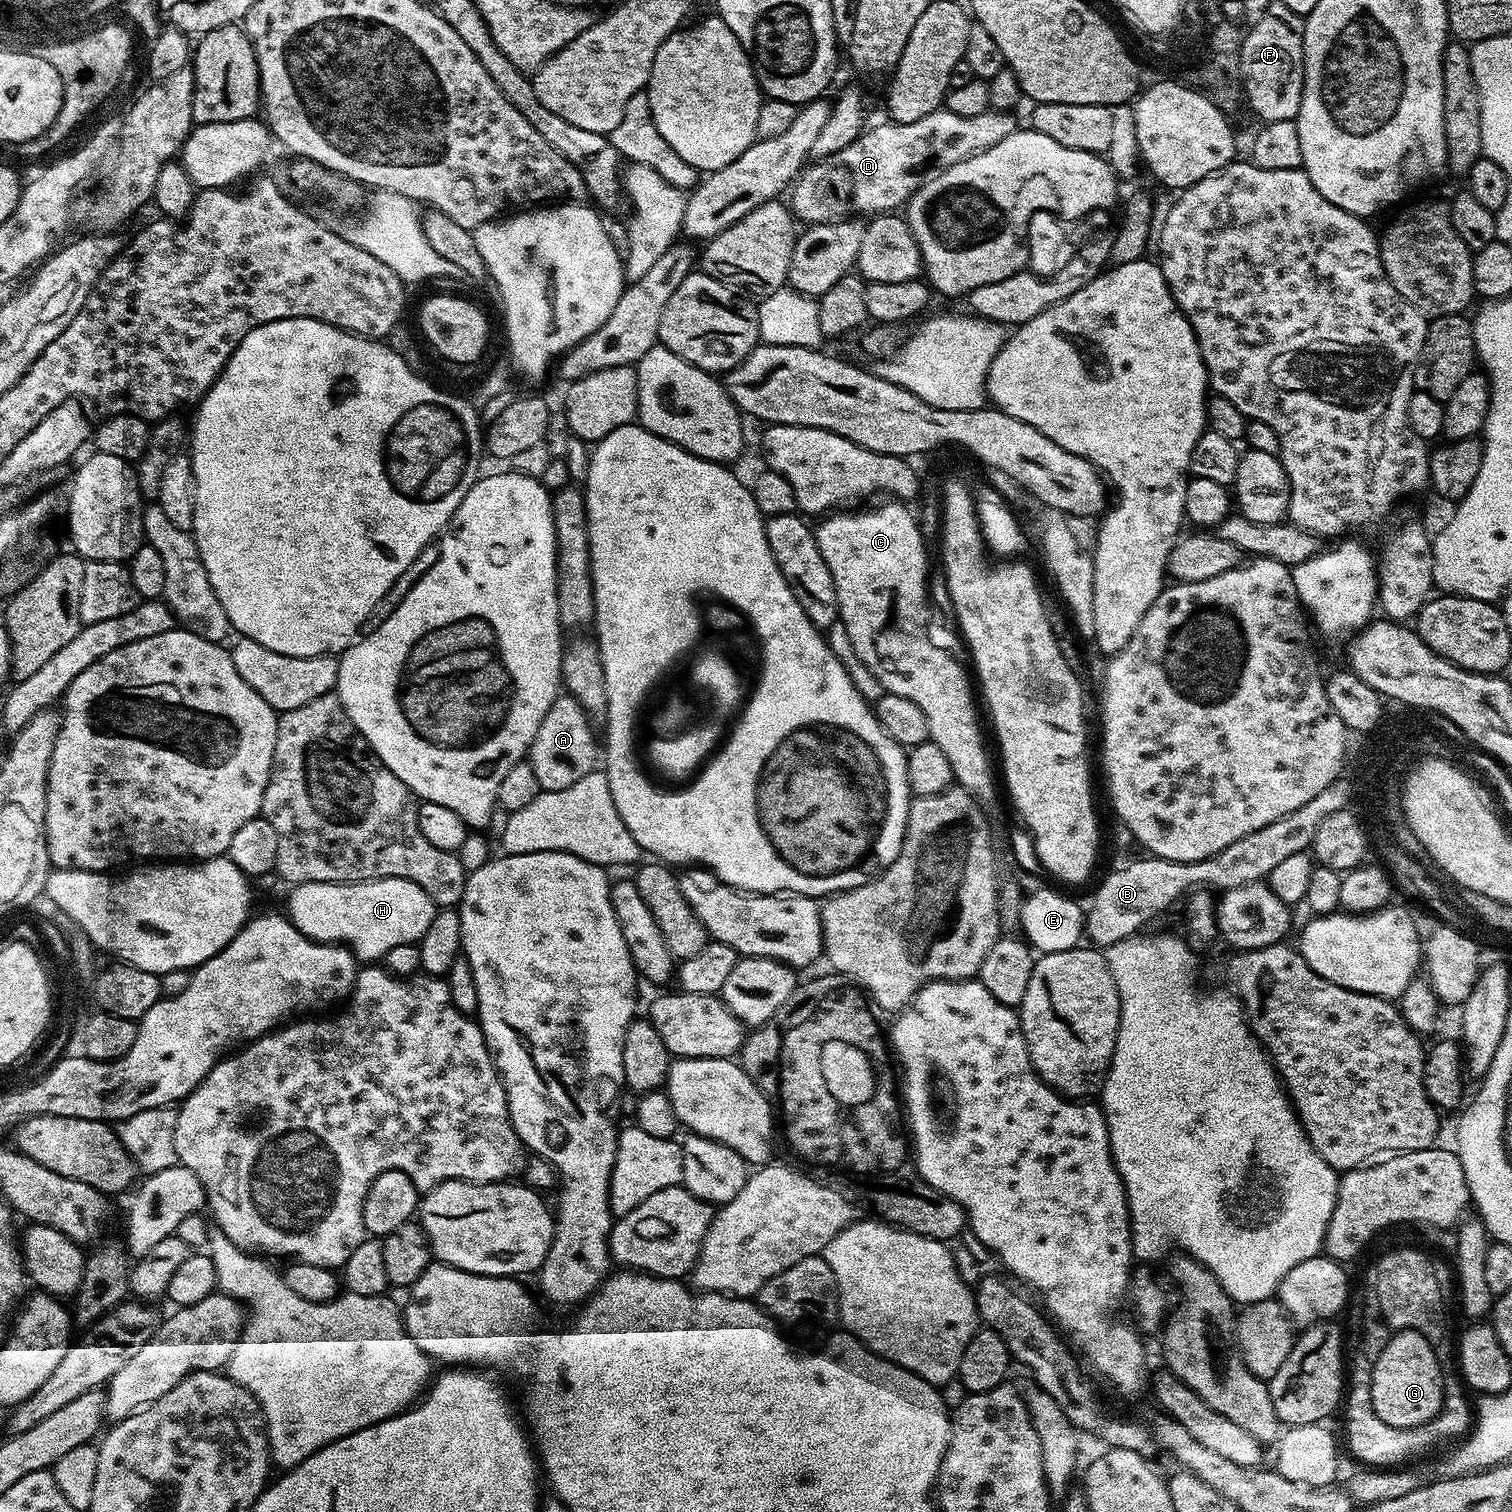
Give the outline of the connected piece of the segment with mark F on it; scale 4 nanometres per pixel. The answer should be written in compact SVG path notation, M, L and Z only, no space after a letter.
M1274 2L1268 9L1266 10L1266 14L1262 14L1262 18L1256 24L1251 25L1247 29L1245 38L1244 38L1244 45L1242 46L1242 74L1244 75L1244 95L1246 97L1246 104L1247 107L1252 107L1254 111L1257 112L1258 115L1261 116L1261 121L1264 122L1282 122L1283 120L1295 120L1296 115L1298 114L1298 110L1302 106L1302 90L1304 89L1304 21L1305 17L1299 16L1298 14L1294 14L1294 10L1290 10L1290 6L1286 6L1282 2Z

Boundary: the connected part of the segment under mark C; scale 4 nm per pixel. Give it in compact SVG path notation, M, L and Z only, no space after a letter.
M902 502L884 503L888 504L880 504L877 508L868 508L865 512L860 512L861 510L841 510L835 514L828 514L817 523L821 523L820 525L815 525L814 531L818 550L822 550L822 558L834 578L834 590L838 594L838 606L840 607L838 620L844 624L846 633L849 634L850 642L854 646L854 653L869 668L871 674L874 674L874 678L881 683L885 693L910 698L910 702L914 702L914 706L918 706L922 710L922 714L926 714L926 726L931 743L936 744L938 750L942 750L942 754L946 754L946 758L950 761L950 770L955 783L959 787L965 788L977 800L987 802L987 800L995 798L996 788L992 785L992 764L988 761L988 752L984 749L984 736L980 733L979 722L976 721L976 704L972 701L972 688L968 685L968 676L964 673L963 666L946 649L939 648L928 637L928 556L924 553L924 549L926 549L924 537L921 535L917 517L915 515L912 517L912 512L908 509L911 507Z

